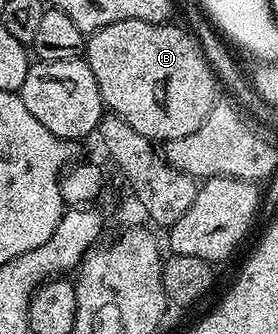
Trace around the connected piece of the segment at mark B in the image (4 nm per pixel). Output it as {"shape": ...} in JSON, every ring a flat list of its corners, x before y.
{"shape":[[123,20,98,29,91,33,86,40,86,59,90,70,94,70,94,82,98,82,98,90,104,99,105,109,113,116,121,116,126,122,126,126,134,126,134,130,138,130,138,134,142,134,147,140,153,142,167,142,178,138,186,138,186,134,194,134,194,130,198,130,198,126,202,126,206,114,210,114,213,104,217,103,218,100,218,96,216,96,216,88,218,89,216,73,213,72,212,65,209,64,203,47,198,43,195,35,191,36,186,29,179,28,178,25,172,23,155,24,154,22,142,22,141,20]]}

